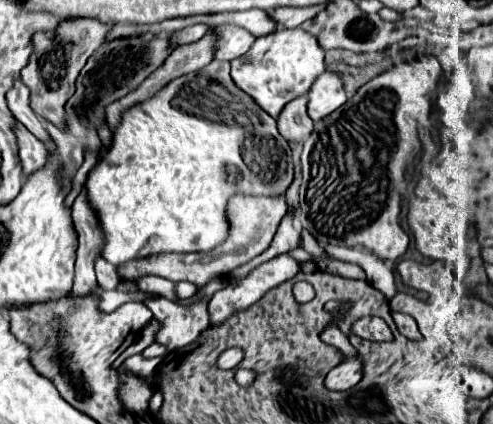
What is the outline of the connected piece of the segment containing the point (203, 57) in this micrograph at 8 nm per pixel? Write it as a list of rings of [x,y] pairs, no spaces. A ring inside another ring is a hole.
[[[211,30],[199,42],[175,48],[171,52],[171,56],[167,56],[165,64],[161,64],[161,68],[157,68],[157,72],[153,72],[153,76],[149,76],[149,80],[145,80],[145,84],[141,84],[141,88],[129,92],[129,96],[123,96],[121,100],[115,100],[115,104],[109,104],[107,122],[109,122],[111,130],[115,130],[117,122],[121,120],[121,112],[125,108],[151,98],[165,84],[169,84],[173,78],[179,78],[187,72],[197,72],[199,68],[207,66],[213,60],[213,38],[215,36]]]

